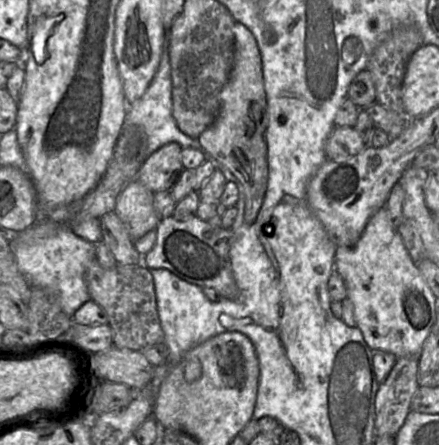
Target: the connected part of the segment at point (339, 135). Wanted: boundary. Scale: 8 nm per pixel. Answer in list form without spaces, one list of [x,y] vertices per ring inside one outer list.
[[[336,126],[325,144],[328,159],[344,161],[362,152],[367,142],[354,127]]]

